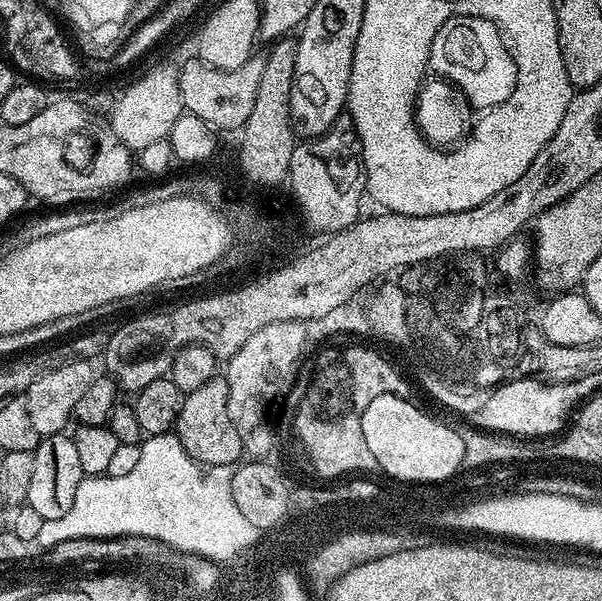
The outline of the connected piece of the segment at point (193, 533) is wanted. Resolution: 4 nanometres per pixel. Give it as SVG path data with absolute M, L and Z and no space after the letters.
M173 431L155 436L146 436L140 445L140 463L124 478L83 475L80 486L76 486L76 502L72 502L68 514L61 518L44 520L40 526L37 547L47 550L68 539L83 539L85 535L102 535L115 532L142 532L142 516L182 516L182 548L196 547L198 536L206 544L203 552L212 556L228 557L230 552L238 553L243 546L255 544L255 530L252 522L238 512L230 498L229 482L232 480L235 465L201 464L192 459L182 448L180 438Z

